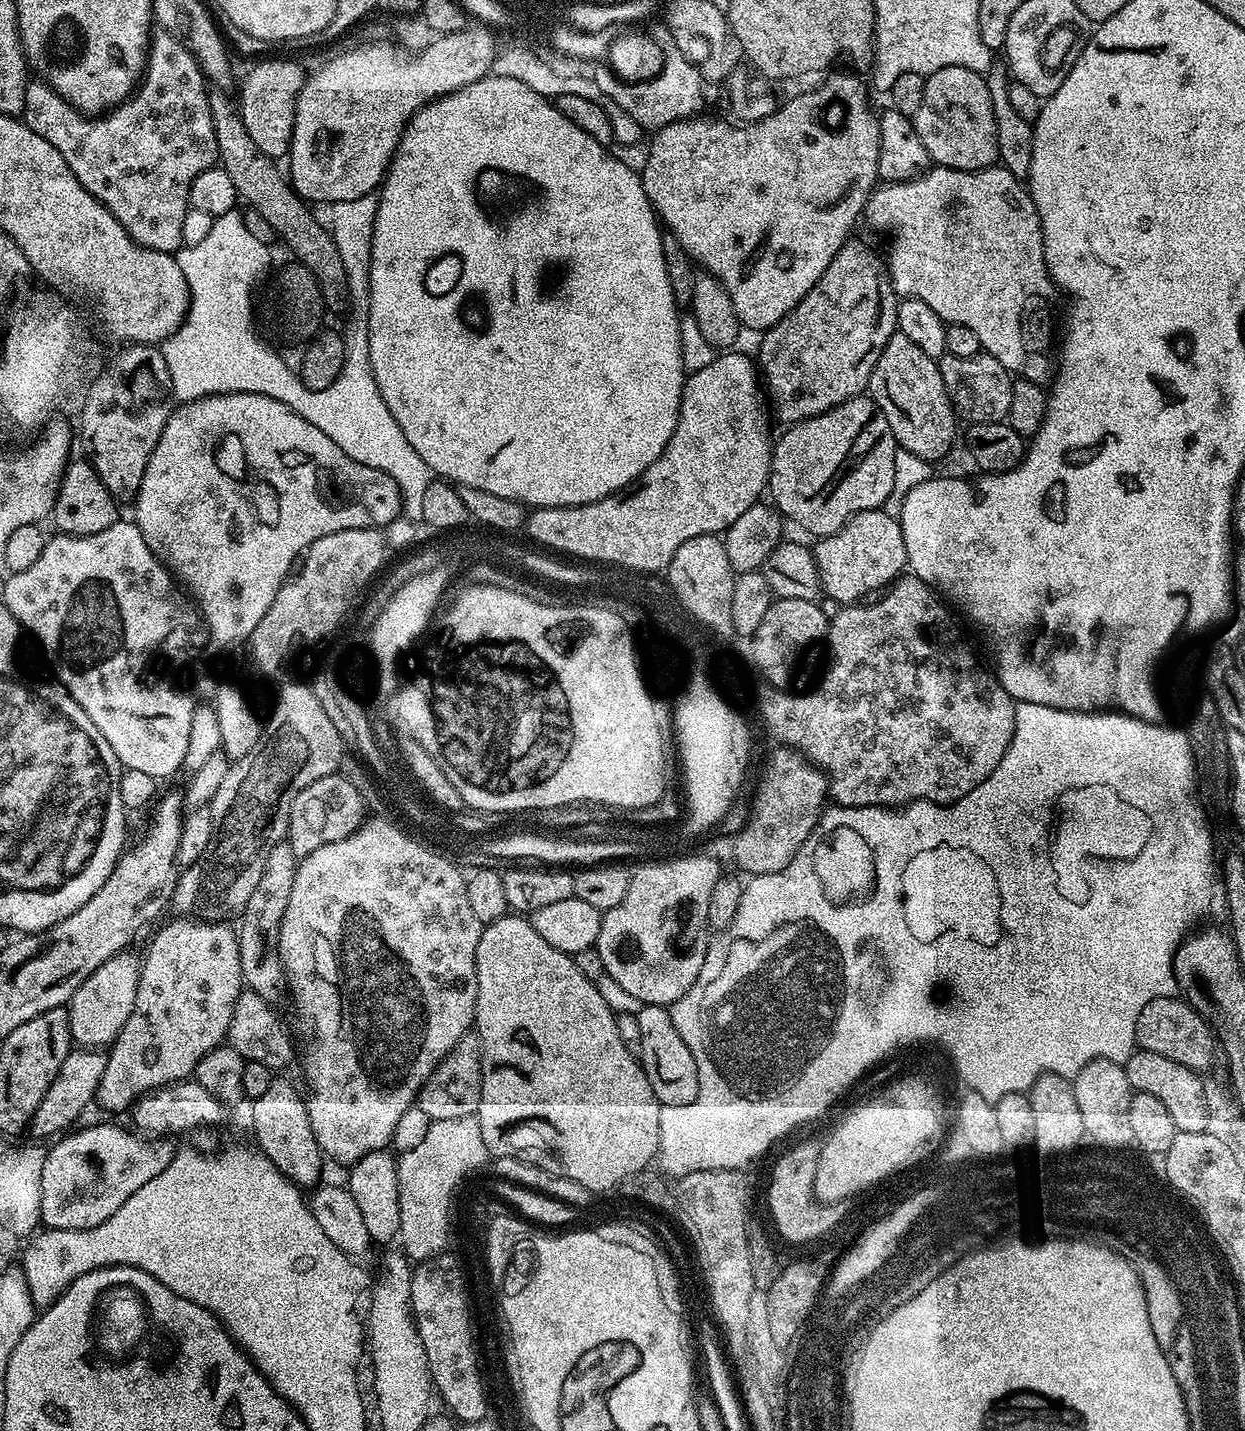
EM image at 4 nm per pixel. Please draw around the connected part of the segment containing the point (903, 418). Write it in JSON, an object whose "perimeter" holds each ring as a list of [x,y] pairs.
{"perimeter":[[[897,334],[888,339],[888,345],[882,350],[882,354],[870,374],[866,392],[880,415],[886,418],[897,445],[903,451],[905,448],[910,455],[917,456],[920,460],[940,460],[951,450],[952,435],[956,432],[958,416],[946,394],[939,363],[926,354],[922,354],[922,350],[918,350],[918,346],[914,346],[914,342],[910,342],[910,338]]]}

